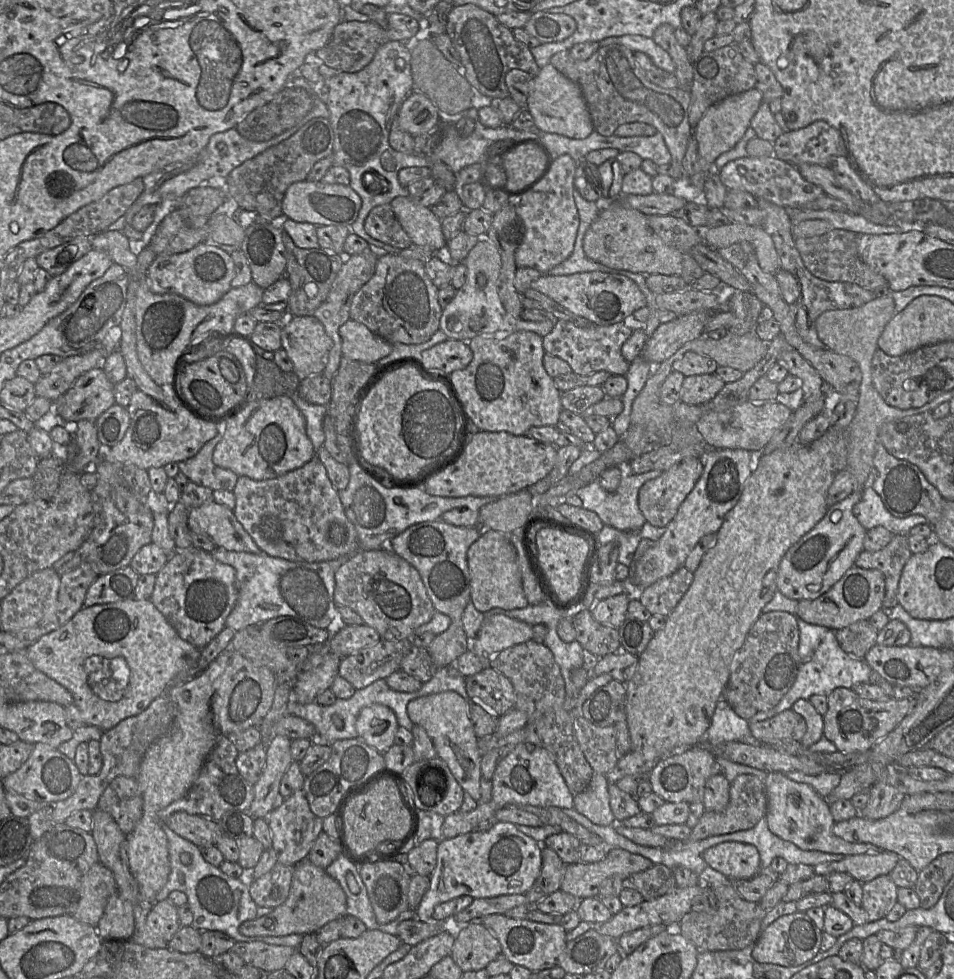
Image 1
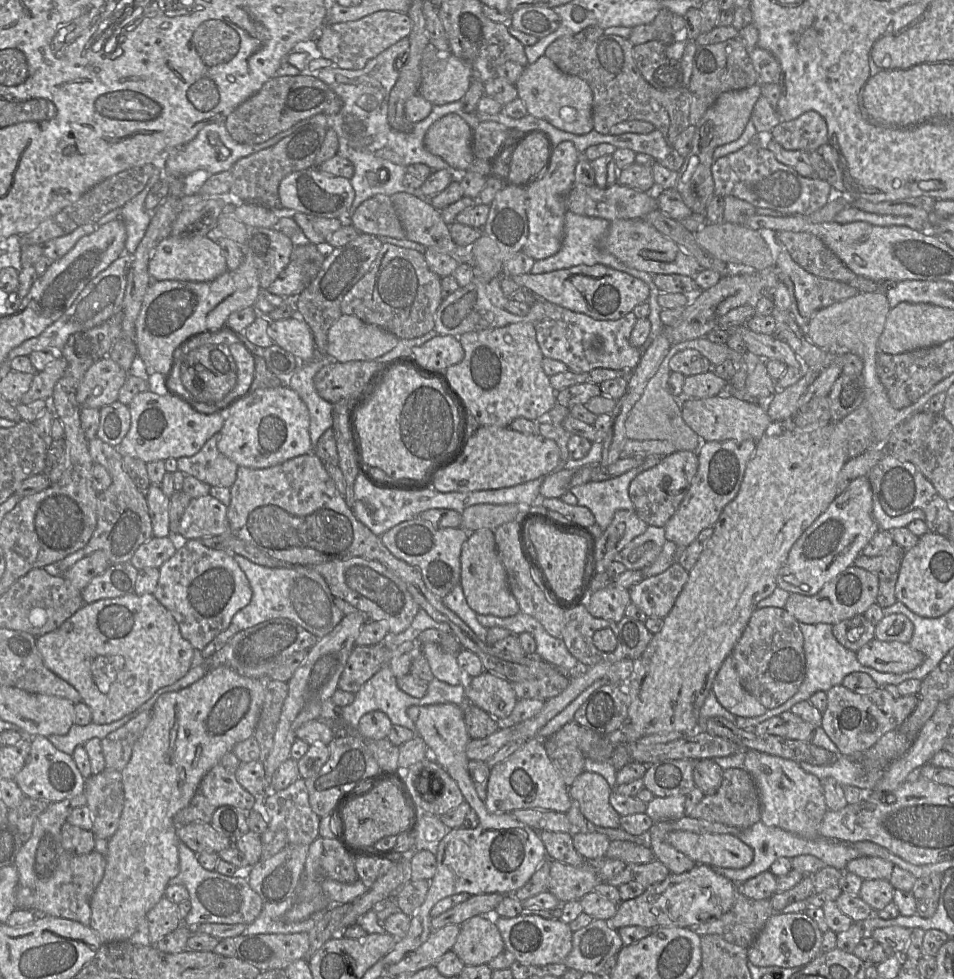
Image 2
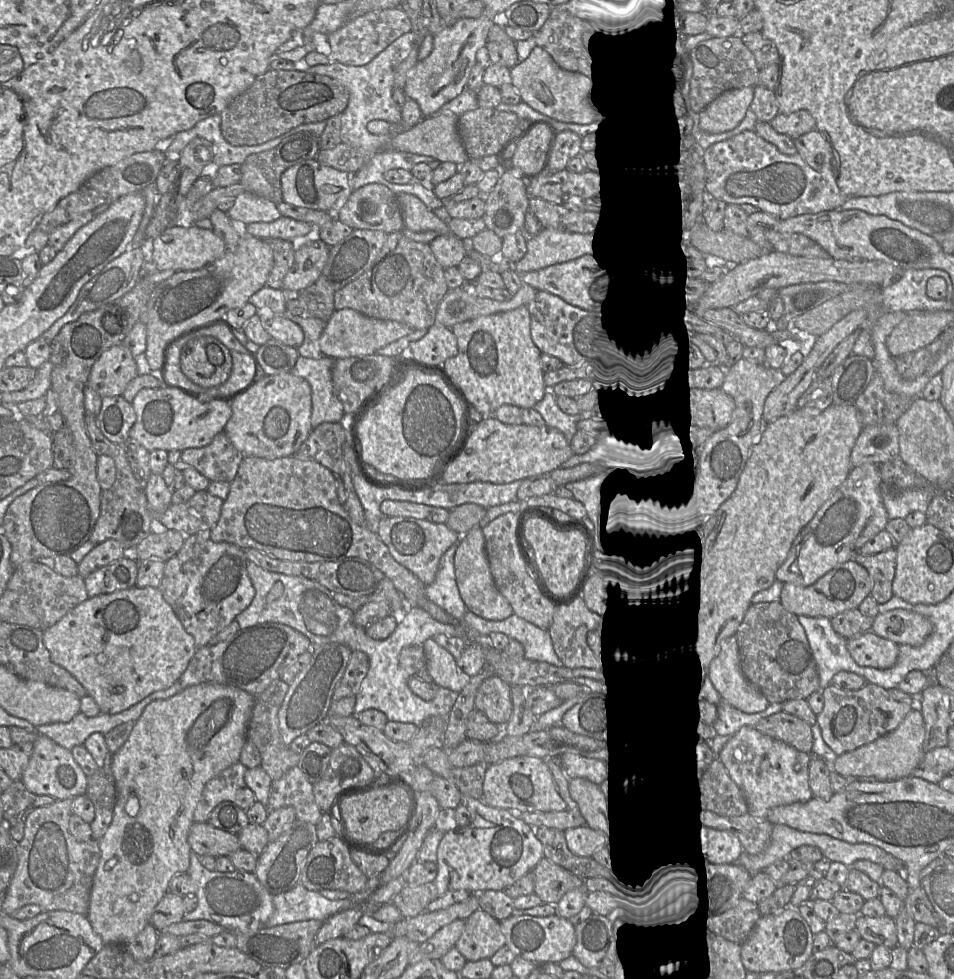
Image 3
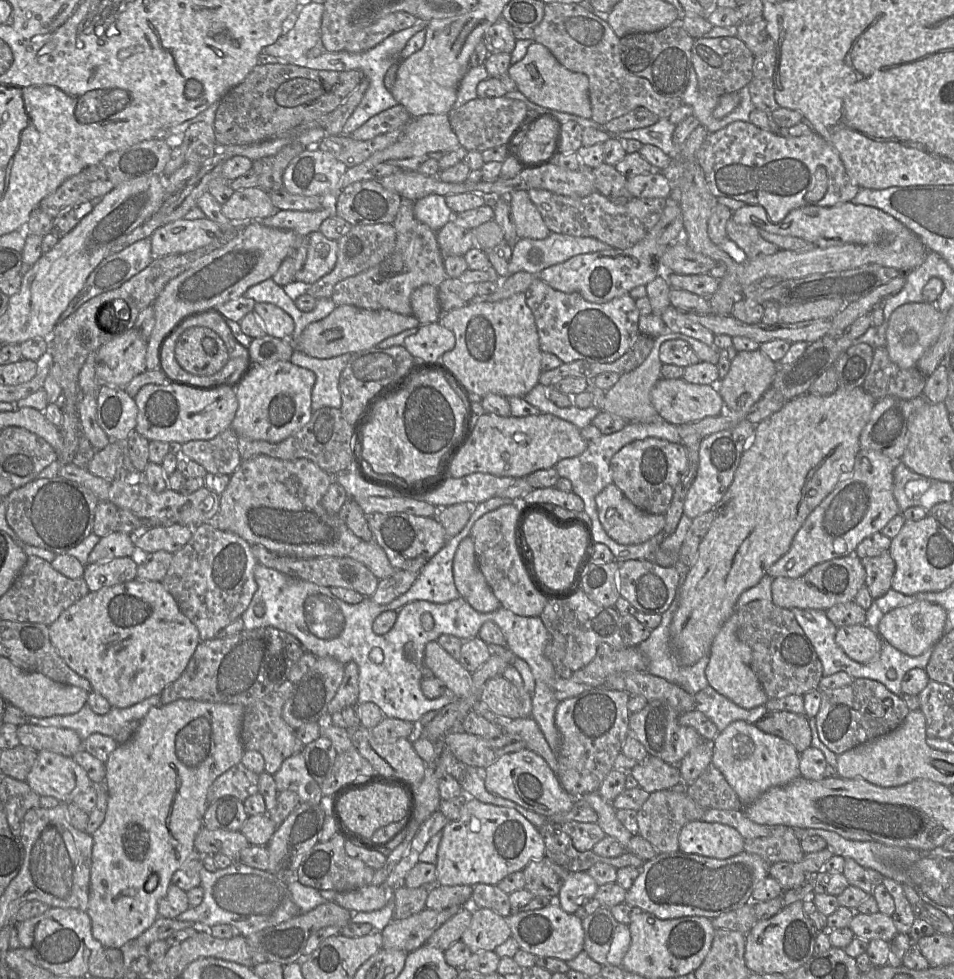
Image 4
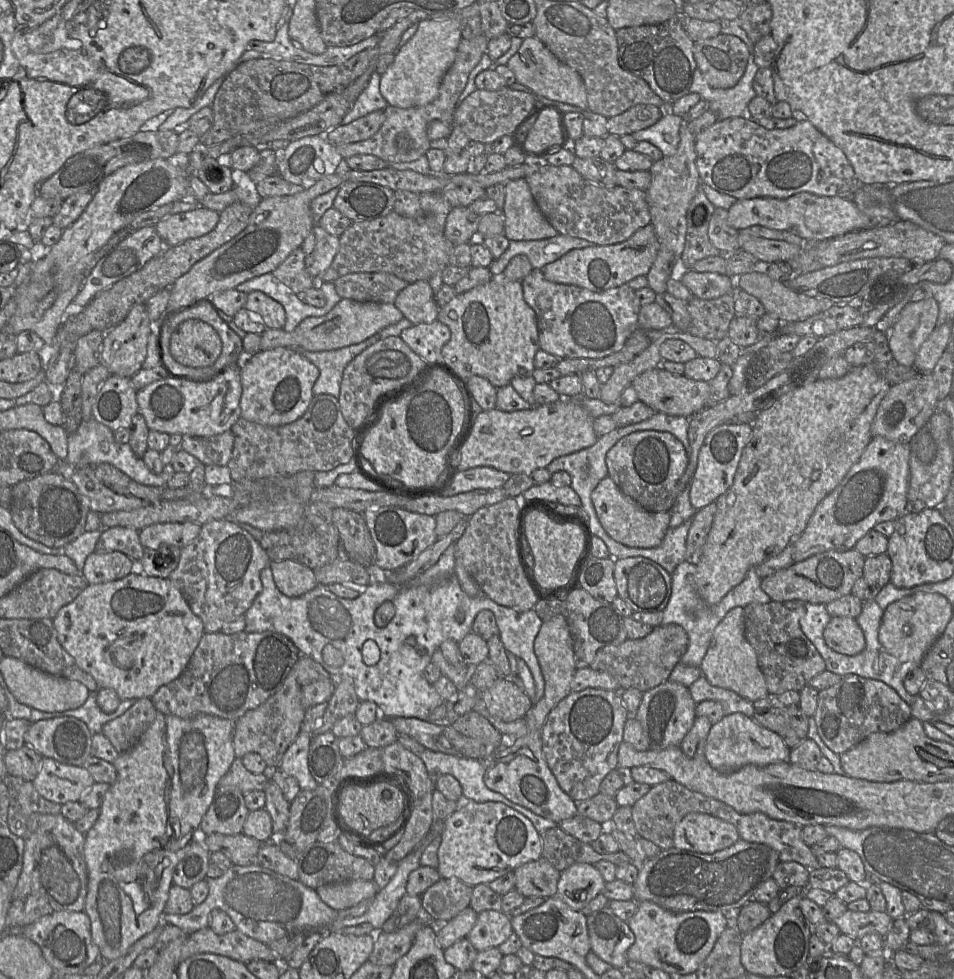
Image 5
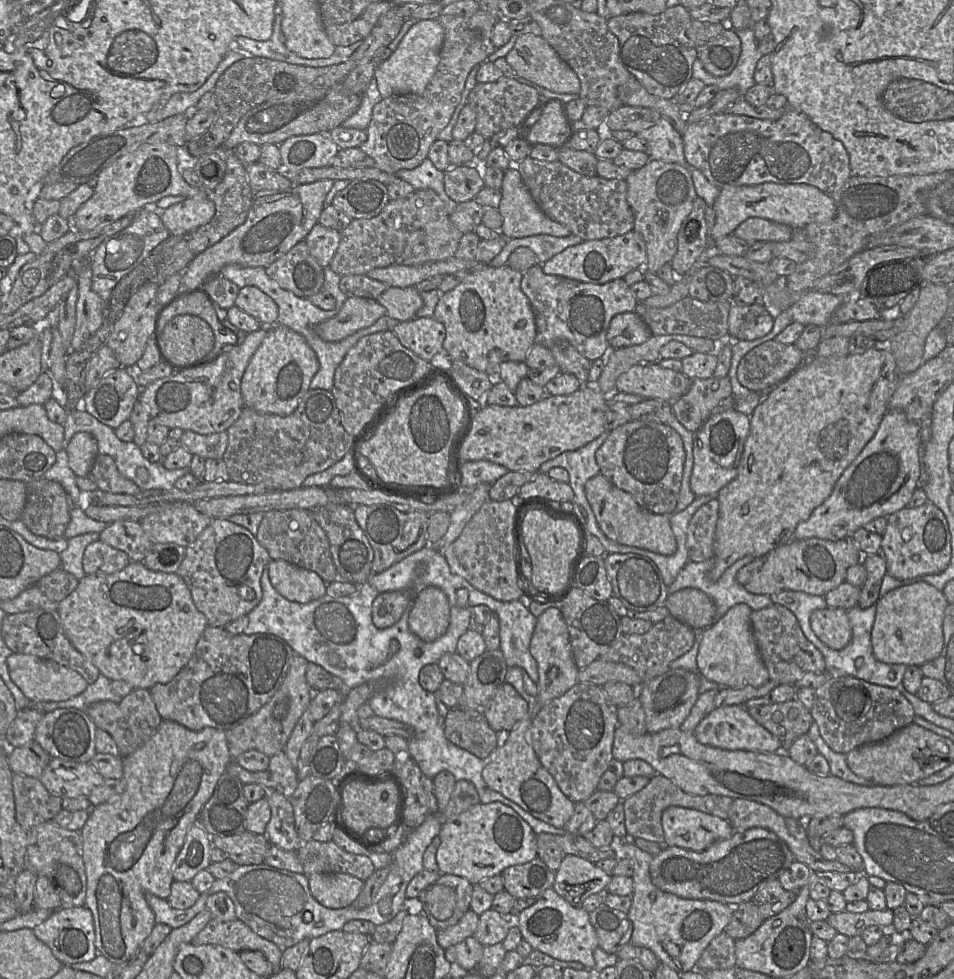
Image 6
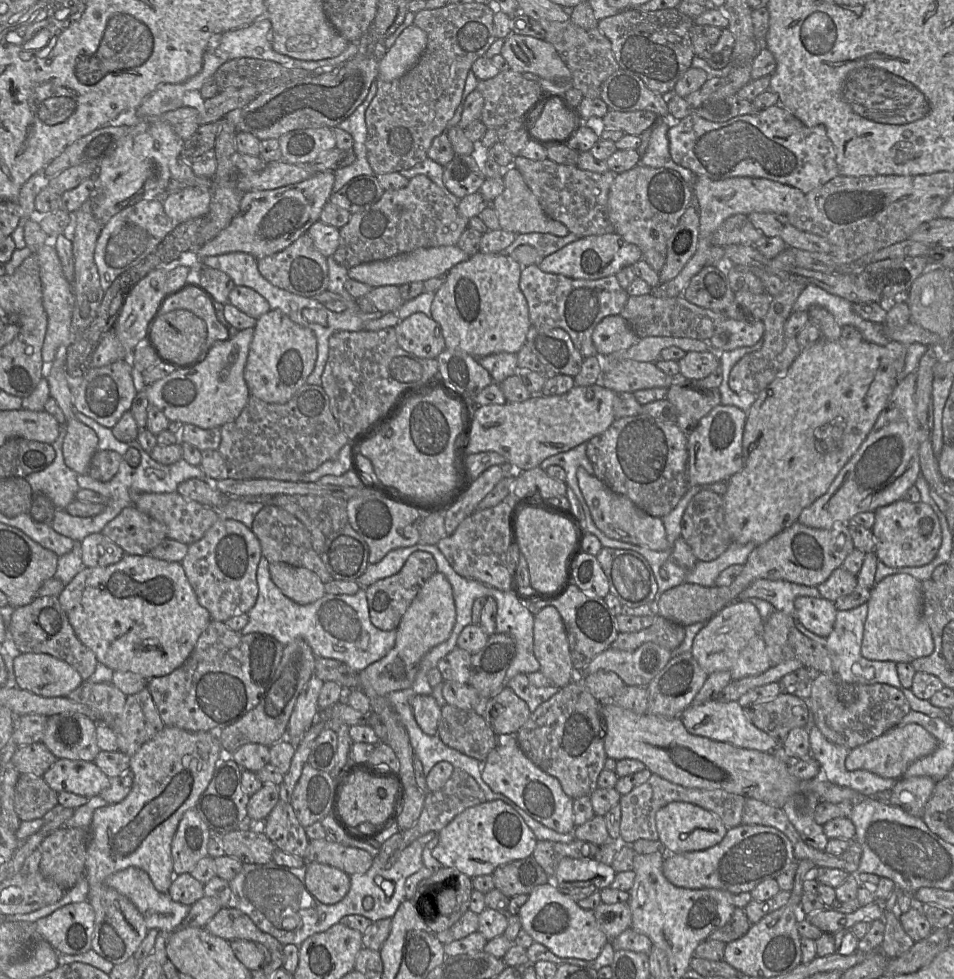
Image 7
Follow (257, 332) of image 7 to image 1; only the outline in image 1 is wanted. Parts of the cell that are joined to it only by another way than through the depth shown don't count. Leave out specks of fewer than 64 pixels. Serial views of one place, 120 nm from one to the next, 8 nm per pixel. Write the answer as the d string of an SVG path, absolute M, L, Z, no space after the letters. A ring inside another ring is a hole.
M289 396L250 401L243 411L222 427L222 438L214 449L212 460L216 466L231 470L238 477L246 476L253 480L276 478L316 456L306 434L305 418Z

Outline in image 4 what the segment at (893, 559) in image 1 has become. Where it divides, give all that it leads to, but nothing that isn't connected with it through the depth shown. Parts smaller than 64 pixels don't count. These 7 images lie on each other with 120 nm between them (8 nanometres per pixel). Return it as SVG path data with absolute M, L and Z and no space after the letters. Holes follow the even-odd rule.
M879 552L861 559L866 570L865 584L873 600L884 596L891 588L895 562L889 552Z

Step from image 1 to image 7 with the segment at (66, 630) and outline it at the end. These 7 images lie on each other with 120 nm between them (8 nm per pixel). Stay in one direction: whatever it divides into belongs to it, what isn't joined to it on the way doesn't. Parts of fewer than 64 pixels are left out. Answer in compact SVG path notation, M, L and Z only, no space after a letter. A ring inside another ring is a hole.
M125 554L119 562L109 566L84 567L68 584L65 585L61 594L58 596L58 599L75 634L79 640L95 654L98 663L107 666L113 671L138 674L147 680L153 677L166 676L183 665L195 648L200 635L212 621L208 610L199 604L196 594L185 575L182 564L180 562L159 560L151 555Z

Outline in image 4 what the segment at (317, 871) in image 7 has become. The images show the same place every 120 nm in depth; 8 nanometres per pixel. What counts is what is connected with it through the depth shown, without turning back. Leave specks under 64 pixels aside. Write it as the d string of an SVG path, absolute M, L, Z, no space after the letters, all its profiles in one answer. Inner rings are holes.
M372 884L354 890L339 892L334 902L351 912L372 912L382 909L393 898L394 889Z

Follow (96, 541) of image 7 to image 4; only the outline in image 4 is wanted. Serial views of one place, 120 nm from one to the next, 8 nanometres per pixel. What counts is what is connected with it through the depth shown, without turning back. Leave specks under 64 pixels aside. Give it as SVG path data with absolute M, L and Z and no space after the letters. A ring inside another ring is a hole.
M131 557L86 564L83 574L88 589L93 592L103 587L122 584L137 578L138 565Z

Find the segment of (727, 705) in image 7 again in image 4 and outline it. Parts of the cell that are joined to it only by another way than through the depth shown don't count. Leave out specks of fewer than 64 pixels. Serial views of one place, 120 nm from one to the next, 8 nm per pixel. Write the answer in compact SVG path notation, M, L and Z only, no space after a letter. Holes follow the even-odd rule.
M738 720L730 723L711 742L711 763L723 774L743 806L751 804L772 787L784 786L801 776L799 754L786 740Z

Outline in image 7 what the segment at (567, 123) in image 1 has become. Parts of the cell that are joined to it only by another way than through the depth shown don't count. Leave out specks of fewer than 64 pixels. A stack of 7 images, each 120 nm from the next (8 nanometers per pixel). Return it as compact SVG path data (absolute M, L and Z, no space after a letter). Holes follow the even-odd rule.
M512 32L505 38L501 55L514 71L533 73L552 82L571 81L569 68L544 39Z

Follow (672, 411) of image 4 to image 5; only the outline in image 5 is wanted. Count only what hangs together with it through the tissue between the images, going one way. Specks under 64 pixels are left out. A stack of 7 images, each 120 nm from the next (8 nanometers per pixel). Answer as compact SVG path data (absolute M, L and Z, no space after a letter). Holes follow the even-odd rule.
M661 366L638 375L633 380L631 387L636 391L638 400L652 408L655 412L687 418L708 407L708 399L711 394L708 382L688 379L684 374L682 376L674 375Z

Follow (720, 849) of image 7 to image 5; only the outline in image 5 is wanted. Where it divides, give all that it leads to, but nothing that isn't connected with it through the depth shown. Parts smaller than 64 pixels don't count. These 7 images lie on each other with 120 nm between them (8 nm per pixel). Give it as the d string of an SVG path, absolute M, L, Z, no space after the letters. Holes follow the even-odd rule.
M739 839L732 846L712 854L703 854L672 847L661 850L656 856L645 859L638 877L633 884L636 902L650 901L672 912L710 911L722 912L740 909L748 901L753 900L755 891L768 879L773 877L780 859L778 853L770 846L747 842Z

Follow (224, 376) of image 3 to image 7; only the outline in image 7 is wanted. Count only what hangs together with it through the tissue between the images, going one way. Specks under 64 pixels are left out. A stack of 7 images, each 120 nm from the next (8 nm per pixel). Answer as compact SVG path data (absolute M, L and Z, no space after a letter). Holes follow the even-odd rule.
M177 309L160 314L151 339L164 357L176 364L188 364L202 358L207 326L195 313Z

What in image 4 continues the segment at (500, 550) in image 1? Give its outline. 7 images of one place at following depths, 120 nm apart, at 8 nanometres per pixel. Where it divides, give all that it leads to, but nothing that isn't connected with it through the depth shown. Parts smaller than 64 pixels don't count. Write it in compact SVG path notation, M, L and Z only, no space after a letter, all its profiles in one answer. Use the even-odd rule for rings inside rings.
M470 536L465 537L456 550L453 577L460 596L476 611L490 613L502 607L479 569L474 542Z

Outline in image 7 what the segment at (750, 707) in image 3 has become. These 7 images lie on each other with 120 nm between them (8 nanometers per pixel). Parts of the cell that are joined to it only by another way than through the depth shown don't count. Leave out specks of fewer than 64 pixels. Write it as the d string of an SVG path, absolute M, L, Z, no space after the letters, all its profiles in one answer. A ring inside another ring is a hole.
M735 601L711 618L698 632L692 645L692 655L708 675L728 671L732 680L764 673L771 667L763 637L764 620L750 602Z

